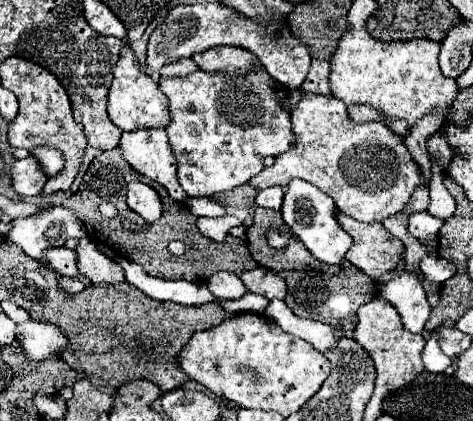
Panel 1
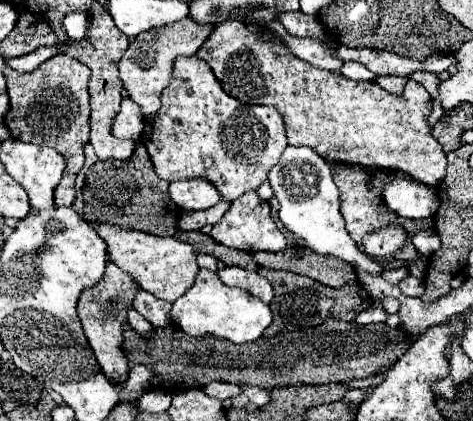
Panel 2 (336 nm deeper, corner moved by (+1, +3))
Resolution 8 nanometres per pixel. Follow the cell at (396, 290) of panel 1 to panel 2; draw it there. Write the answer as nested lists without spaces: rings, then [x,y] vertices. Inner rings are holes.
[[[384,225],[378,231],[372,231],[364,235],[362,247],[366,253],[372,257],[380,259],[392,259],[398,249],[404,247],[406,241],[406,231],[400,225]]]

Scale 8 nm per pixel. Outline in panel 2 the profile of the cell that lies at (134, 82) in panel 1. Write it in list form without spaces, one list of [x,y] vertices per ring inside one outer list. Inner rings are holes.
[[[122,99],[122,107],[112,123],[112,135],[118,139],[140,139],[144,131],[144,119],[140,107],[132,99]]]

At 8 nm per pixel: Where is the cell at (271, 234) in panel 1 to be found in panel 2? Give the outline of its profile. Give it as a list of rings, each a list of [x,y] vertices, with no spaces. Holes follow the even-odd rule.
[[[248,191],[246,195],[242,195],[242,199],[236,199],[230,209],[224,213],[224,217],[212,227],[210,231],[212,239],[216,239],[216,243],[222,243],[226,247],[234,247],[234,249],[242,249],[248,253],[256,253],[256,251],[284,251],[286,247],[286,239],[280,233],[280,229],[276,227],[276,223],[270,219],[270,206],[268,201],[264,201],[258,197],[256,191]]]

